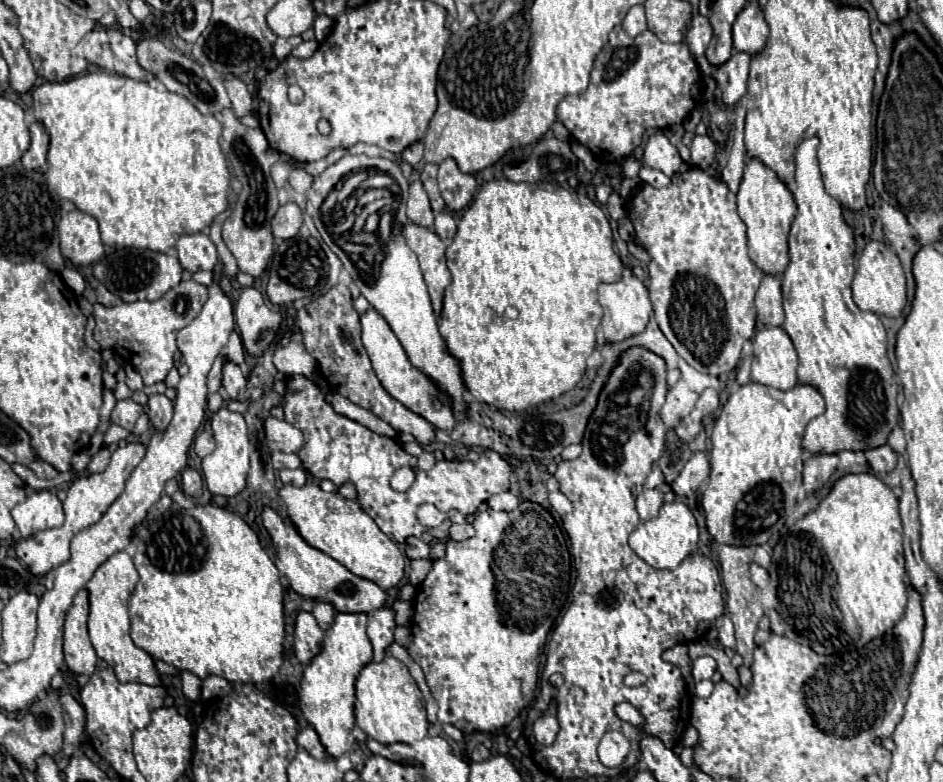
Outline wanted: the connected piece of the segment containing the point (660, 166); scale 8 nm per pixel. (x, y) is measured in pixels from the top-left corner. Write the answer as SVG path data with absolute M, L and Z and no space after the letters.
M654 134L654 136L650 136L648 144L644 146L642 162L650 168L664 172L666 176L672 176L674 172L678 172L682 158L680 158L676 146L672 146L664 134Z

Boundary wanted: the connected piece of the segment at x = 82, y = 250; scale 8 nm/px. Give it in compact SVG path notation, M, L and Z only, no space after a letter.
M82 210L66 212L58 224L58 232L62 254L74 266L88 266L102 258L104 246L94 216Z

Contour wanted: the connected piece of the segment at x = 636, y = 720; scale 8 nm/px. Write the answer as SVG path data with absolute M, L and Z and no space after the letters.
M626 702L618 704L616 712L618 712L618 716L620 716L622 720L626 720L626 722L630 722L630 724L640 724L640 722L642 722L642 716L638 716L636 708L630 706L630 704L626 704Z

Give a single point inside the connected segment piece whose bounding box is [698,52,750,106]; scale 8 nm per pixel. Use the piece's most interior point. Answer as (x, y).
(731, 78)

